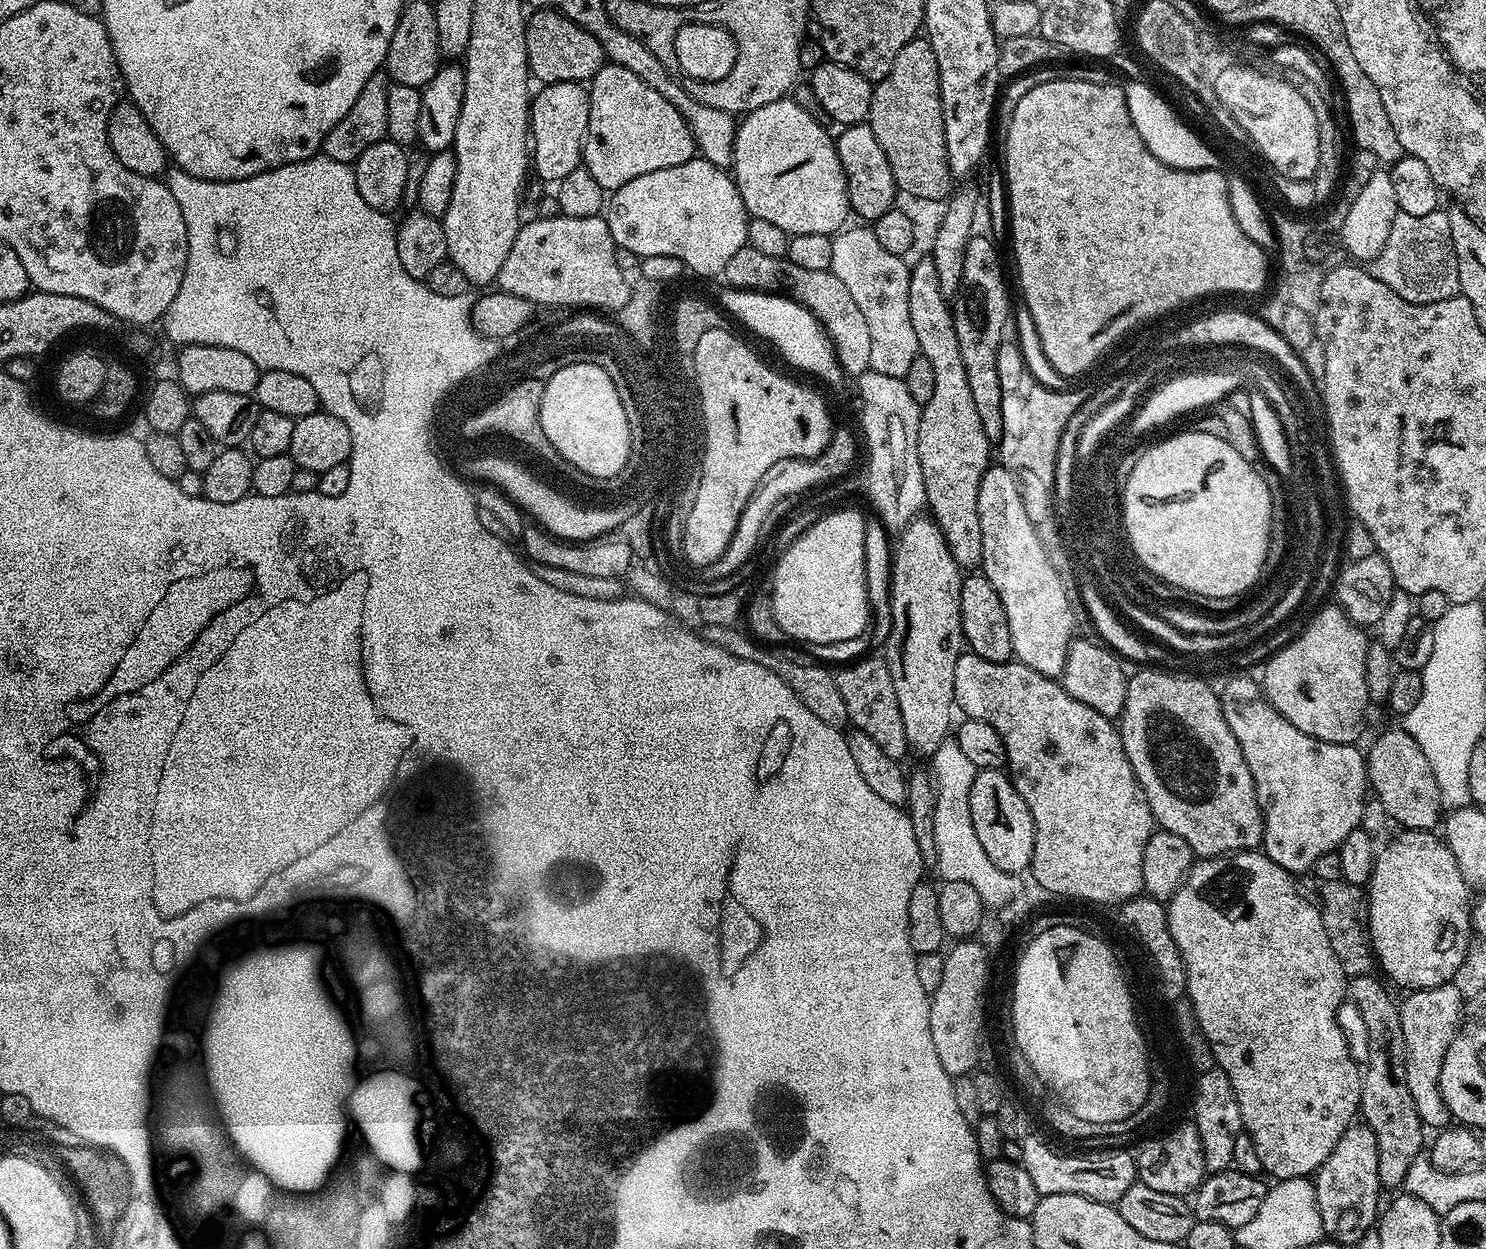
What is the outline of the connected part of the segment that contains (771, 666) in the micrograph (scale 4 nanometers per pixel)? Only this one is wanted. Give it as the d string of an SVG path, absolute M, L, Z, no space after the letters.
M705 625L702 635L705 640L722 647L735 657L756 662L758 665L766 666L768 670L773 670L774 674L778 674L792 690L799 694L799 700L806 708L813 711L824 722L830 722L832 726L839 729L843 729L848 724L846 702L843 701L842 694L838 691L837 680L832 670L829 671L818 664L804 664L790 656L782 656L776 653L779 651L758 643L739 627Z

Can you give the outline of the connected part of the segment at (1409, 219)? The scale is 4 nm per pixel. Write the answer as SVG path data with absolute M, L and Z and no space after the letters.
M1437 210L1421 216L1397 212L1394 226L1390 226L1390 238L1386 238L1382 254L1371 261L1370 271L1378 282L1386 282L1386 286L1406 302L1429 304L1459 296L1458 258L1450 238L1448 212Z

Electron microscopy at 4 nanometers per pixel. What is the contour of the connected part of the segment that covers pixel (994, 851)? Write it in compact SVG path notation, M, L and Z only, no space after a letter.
M979 769L974 778L974 786L970 786L970 822L974 822L974 834L978 834L978 842L982 845L982 850L986 850L986 855L990 857L990 862L998 866L998 870L1003 872L1015 872L1024 874L1029 871L1032 855L1034 854L1034 818L1030 814L1030 806L1018 794L1018 790L1012 784L1011 775L1004 770Z

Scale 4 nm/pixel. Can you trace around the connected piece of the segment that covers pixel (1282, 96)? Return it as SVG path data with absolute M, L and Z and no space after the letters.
M1225 67L1221 73L1221 84L1223 86L1221 95L1223 100L1229 100L1230 107L1234 114L1240 115L1240 123L1245 124L1246 131L1254 138L1264 153L1269 156L1272 163L1272 171L1276 174L1285 175L1290 179L1313 179L1320 171L1320 134L1318 118L1314 118L1314 109L1310 102L1298 94L1291 79L1279 80L1276 76L1264 72L1259 67L1252 72L1232 72Z

